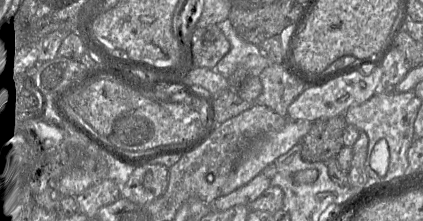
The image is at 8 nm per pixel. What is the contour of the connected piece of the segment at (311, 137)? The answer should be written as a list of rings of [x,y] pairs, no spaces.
[[[344,115],[313,121],[309,132],[299,142],[303,160],[326,162],[336,157],[344,146],[343,132],[346,125]]]

